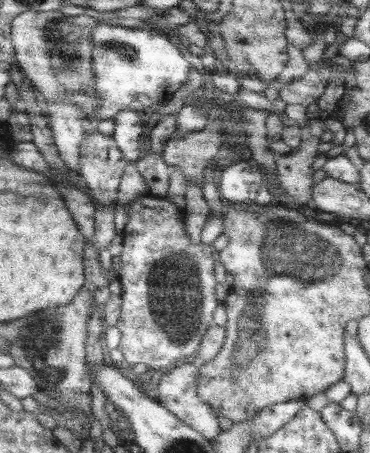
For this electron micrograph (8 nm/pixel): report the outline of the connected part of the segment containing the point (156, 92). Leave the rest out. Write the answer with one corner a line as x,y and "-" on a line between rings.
99,22
90,30
90,43
93,43
93,50
90,50
90,66
94,75
94,91
103,103
114,102
134,112
152,111
159,104
164,104
188,80
188,70
191,66
188,63
188,55
172,36
158,30
148,27
140,29
113,26

